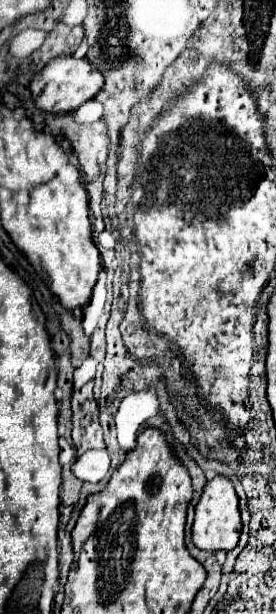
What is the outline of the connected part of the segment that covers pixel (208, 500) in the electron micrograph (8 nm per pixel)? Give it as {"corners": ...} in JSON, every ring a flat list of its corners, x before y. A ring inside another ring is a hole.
{"corners":[[218,474,204,486,204,492,200,496,200,502,196,504,196,518,192,524,192,542,202,550,232,550,238,544,242,532,242,520,238,510,238,496,234,492,232,482]]}

